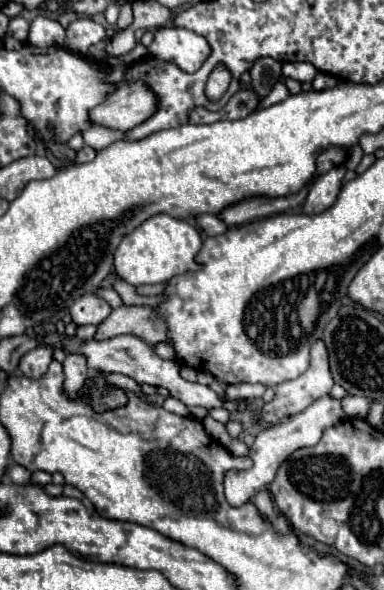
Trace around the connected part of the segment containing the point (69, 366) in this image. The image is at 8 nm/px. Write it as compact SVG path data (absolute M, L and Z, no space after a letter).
M68 353L64 365L64 389L70 397L74 397L78 393L78 389L84 385L86 377L88 377L88 363L86 357L82 353Z

